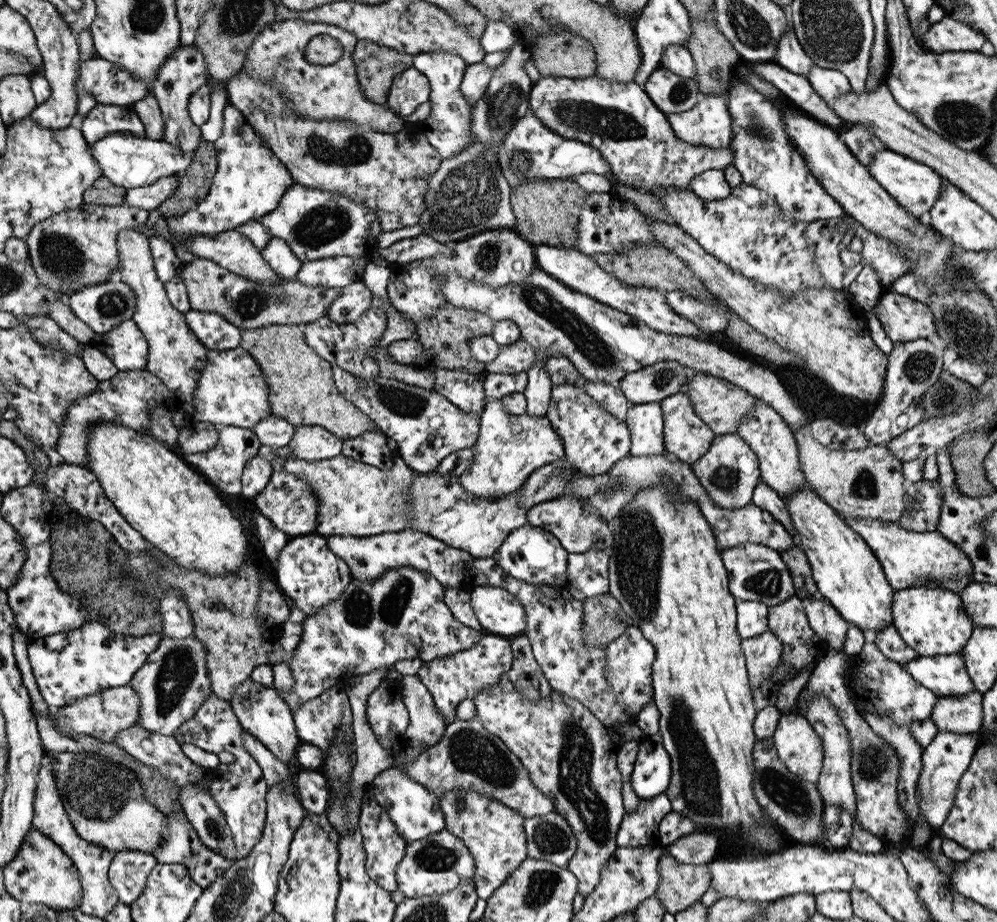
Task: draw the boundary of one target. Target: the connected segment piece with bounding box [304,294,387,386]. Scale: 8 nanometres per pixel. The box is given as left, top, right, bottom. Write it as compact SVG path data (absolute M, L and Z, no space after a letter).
M373 294L372 308L368 314L362 317L361 321L354 324L335 324L327 318L318 318L318 321L306 323L305 338L308 343L322 358L341 366L344 370L357 375L367 385L372 379L380 377L381 372L377 360L373 354L379 346L379 340L387 328L387 316L383 300Z

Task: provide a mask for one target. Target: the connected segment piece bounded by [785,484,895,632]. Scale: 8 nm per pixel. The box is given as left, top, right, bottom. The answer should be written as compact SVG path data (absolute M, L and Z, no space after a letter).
M808 484L803 490L795 490L785 500L788 512L791 516L794 528L797 530L798 546L806 554L811 566L811 573L816 582L818 595L829 601L839 615L866 632L866 630L884 630L893 622L893 593L895 590L890 586L882 565L872 549L864 542L864 539L854 532L839 513L827 502L824 502Z

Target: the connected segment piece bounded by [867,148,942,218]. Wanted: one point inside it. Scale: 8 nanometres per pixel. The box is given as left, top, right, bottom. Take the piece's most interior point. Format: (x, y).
(916, 187)

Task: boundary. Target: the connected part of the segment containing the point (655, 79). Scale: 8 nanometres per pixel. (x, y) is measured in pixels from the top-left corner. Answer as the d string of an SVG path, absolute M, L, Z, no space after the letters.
M656 69L644 83L646 94L664 114L690 110L705 95L699 91L699 76L682 78L666 69Z

